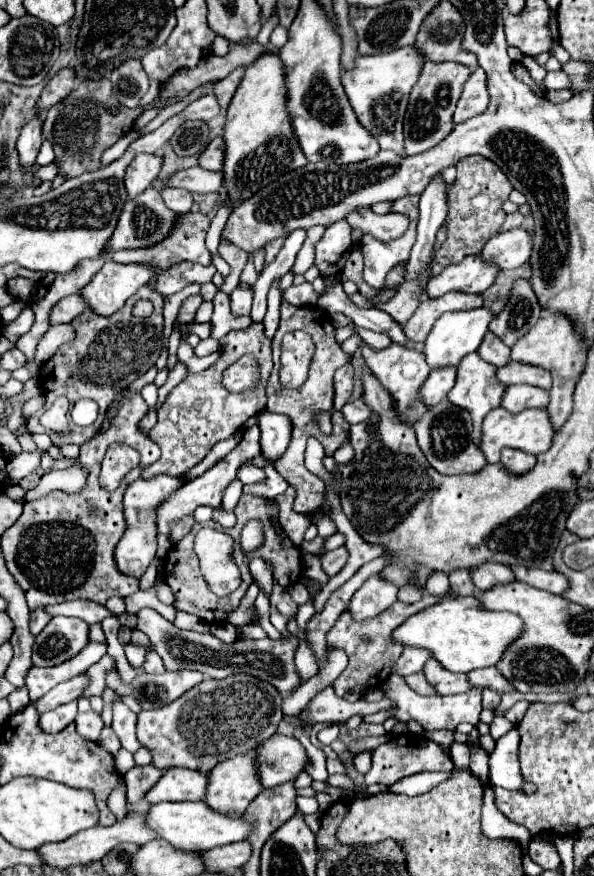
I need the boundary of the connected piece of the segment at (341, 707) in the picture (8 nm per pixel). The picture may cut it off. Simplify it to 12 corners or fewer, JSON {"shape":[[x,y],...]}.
{"shape":[[333,686],[323,688],[301,712],[301,724],[345,722],[355,714],[391,707],[379,702],[351,702],[339,698]]}

